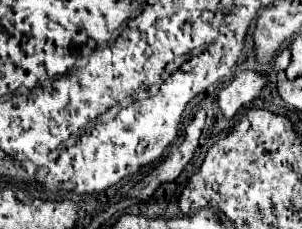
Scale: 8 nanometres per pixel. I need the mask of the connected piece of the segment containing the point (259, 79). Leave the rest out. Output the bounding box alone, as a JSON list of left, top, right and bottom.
[219,71,267,119]

